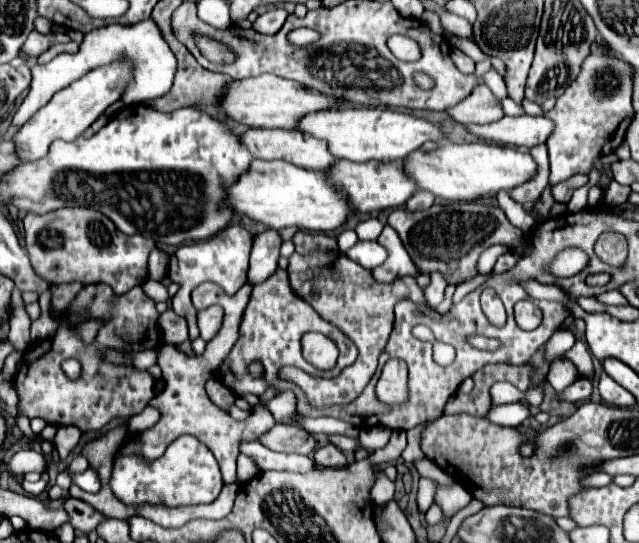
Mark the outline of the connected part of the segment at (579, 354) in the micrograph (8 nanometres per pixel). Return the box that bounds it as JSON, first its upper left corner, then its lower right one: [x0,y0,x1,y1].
[563,342,593,380]

